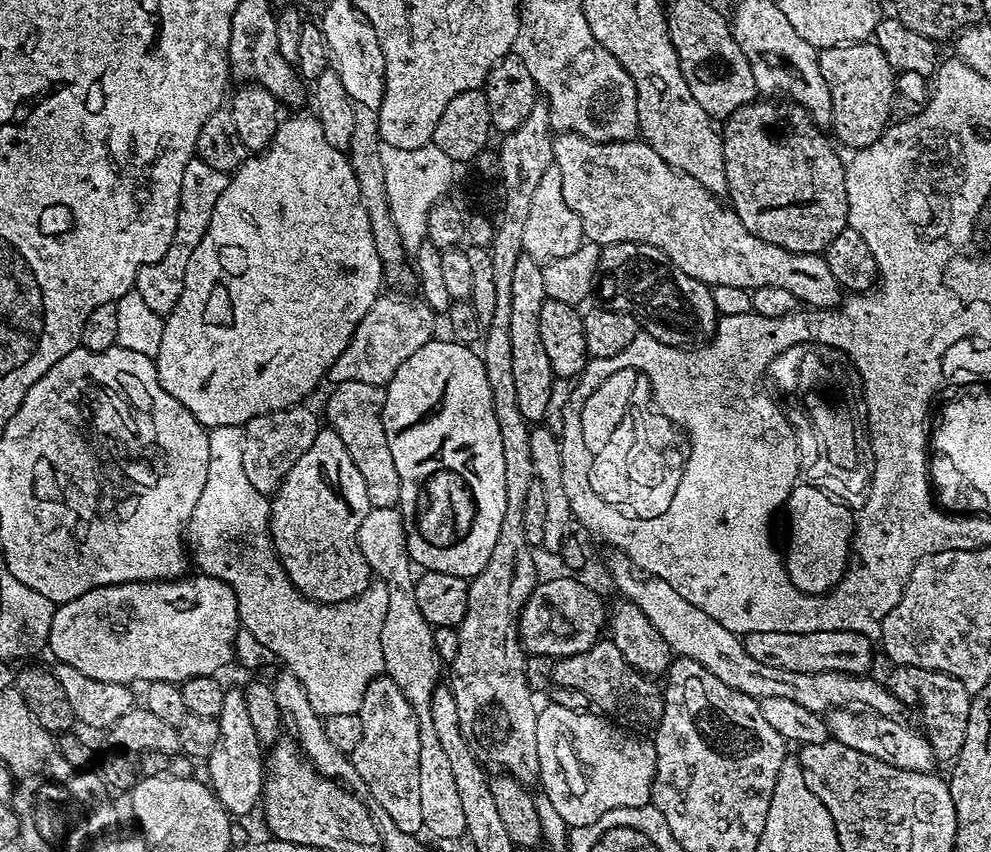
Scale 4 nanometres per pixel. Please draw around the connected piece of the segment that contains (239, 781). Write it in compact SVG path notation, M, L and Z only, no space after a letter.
M241 687L225 689L222 714L218 717L218 722L220 728L217 745L214 746L206 761L210 776L208 782L229 815L239 818L248 815L255 807L256 809L259 807L266 775L264 749L256 737Z

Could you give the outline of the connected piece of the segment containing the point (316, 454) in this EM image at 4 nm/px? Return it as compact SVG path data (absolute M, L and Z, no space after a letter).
M321 427L314 438L314 446L310 446L294 466L290 466L290 474L286 474L270 503L272 516L268 520L268 531L272 546L295 591L309 600L317 600L319 604L341 604L365 592L374 575L359 549L358 528L372 507L370 498L366 498L366 482L362 482L354 458L350 458L342 438L338 438L334 429Z

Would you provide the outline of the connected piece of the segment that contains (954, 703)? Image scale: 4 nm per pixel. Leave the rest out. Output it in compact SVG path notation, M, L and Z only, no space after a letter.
M896 666L891 670L892 677L886 680L889 693L895 699L897 696L904 704L913 704L920 711L920 720L924 723L923 731L928 737L937 761L955 761L966 738L966 726L972 705L972 696L966 690L966 686L962 686L958 678L942 674L938 670L926 670L918 666Z

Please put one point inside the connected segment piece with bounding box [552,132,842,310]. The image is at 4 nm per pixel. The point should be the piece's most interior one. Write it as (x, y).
(623, 192)

